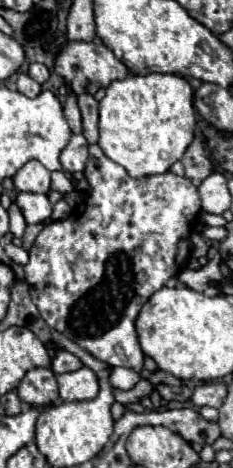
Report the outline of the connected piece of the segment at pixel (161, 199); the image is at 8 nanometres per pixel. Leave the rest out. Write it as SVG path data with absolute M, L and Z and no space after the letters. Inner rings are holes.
M96 144L90 146L90 156L84 168L84 176L90 184L88 198L68 218L46 224L28 250L28 264L24 266L24 278L30 286L30 298L38 306L44 322L90 352L94 358L112 364L132 368L140 374L144 368L144 354L136 336L136 316L144 302L160 290L190 256L188 236L192 222L200 214L198 188L182 176L172 172L154 174L146 178L130 178L128 172L112 162Z

